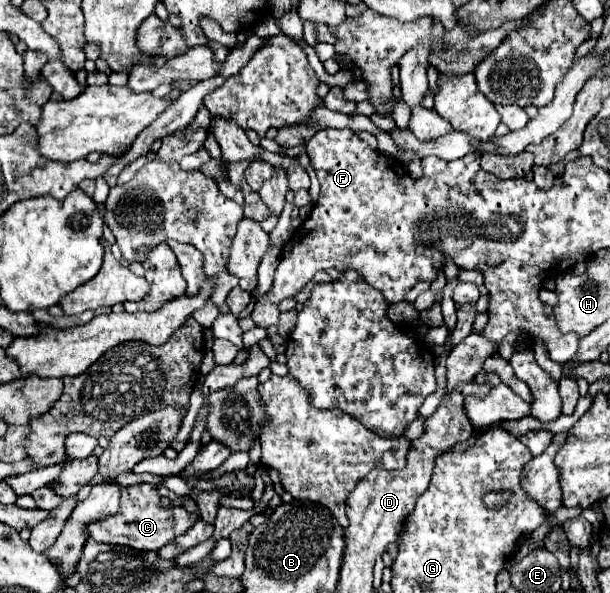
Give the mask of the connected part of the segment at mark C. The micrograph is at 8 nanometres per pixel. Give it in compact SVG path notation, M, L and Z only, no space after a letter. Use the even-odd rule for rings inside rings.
M138 485L138 487L124 487L120 511L116 515L94 521L86 529L88 529L88 535L100 543L126 545L126 547L140 549L140 551L158 551L166 543L170 543L174 537L184 535L194 525L196 519L198 515L188 513L184 507L174 505L172 509L164 509L160 505L160 493L156 487Z

